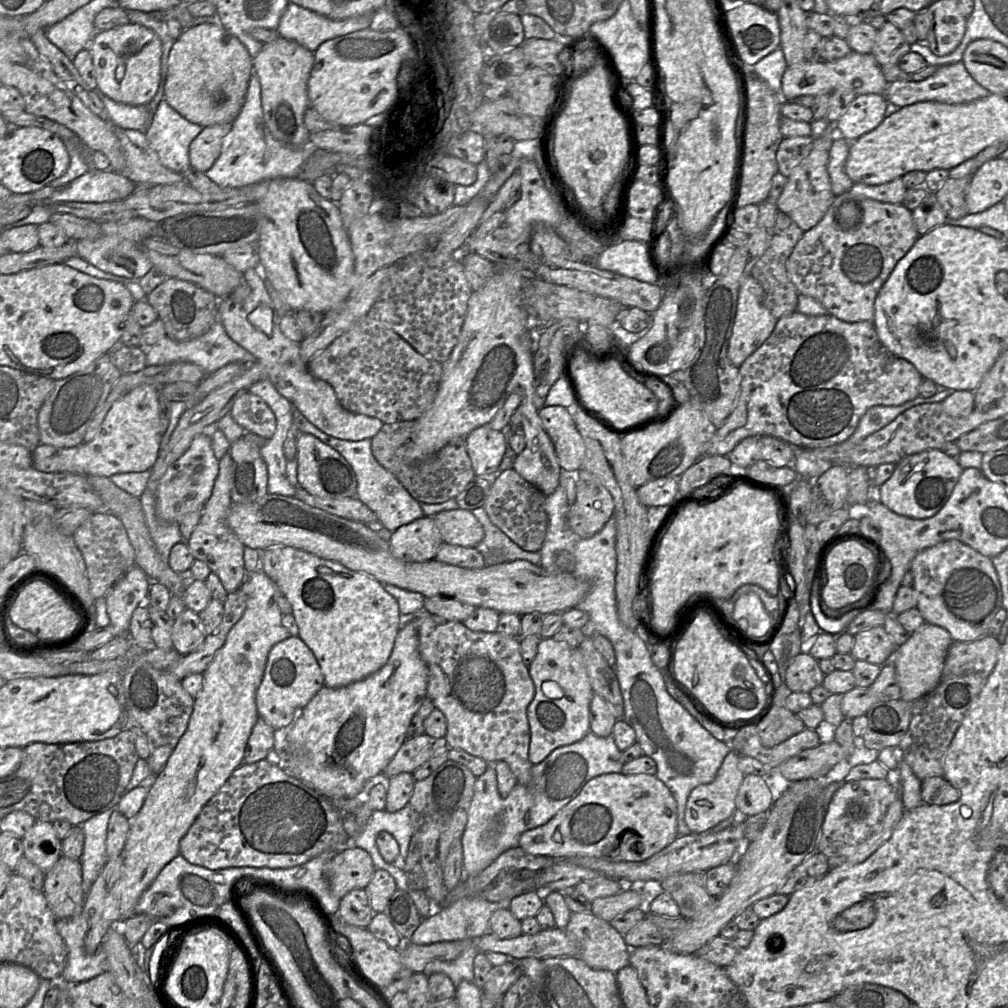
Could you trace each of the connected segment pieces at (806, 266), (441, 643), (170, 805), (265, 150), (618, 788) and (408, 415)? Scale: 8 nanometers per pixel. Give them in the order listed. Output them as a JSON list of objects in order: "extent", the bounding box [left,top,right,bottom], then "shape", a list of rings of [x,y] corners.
[{"extent":[786,191,919,323],"shape":[[[847,191],[836,196],[824,217],[803,233],[787,259],[786,269],[798,294],[817,300],[829,314],[848,323],[874,323],[875,299],[879,290],[919,236],[912,211],[903,204],[883,203]]]},{"extent":[415,611,535,784],"shape":[[[421,611],[415,615],[419,652],[428,668],[427,697],[446,717],[445,739],[451,749],[461,749],[487,763],[506,762],[518,784],[531,780],[530,727],[527,708],[535,685],[524,664],[520,639],[499,632],[475,632],[462,622]]]},{"extent":[119,571,291,920],"shape":[[[262,571],[248,574],[248,600],[240,620],[229,631],[222,648],[207,667],[203,687],[194,698],[188,727],[163,770],[156,776],[144,804],[130,821],[122,853],[119,880],[121,920],[135,914],[135,906],[160,871],[179,854],[181,839],[204,806],[243,763],[245,748],[259,716],[256,692],[272,647],[291,637],[282,624],[276,602],[278,589]]]},{"extent":[204,66,316,189],"shape":[[[252,66],[252,75],[249,79],[244,103],[239,114],[231,123],[231,130],[223,139],[222,149],[219,157],[213,166],[204,174],[220,189],[237,189],[264,180],[272,180],[277,178],[296,178],[300,173],[303,163],[311,155],[314,149],[316,148],[311,146],[304,146],[302,148],[286,147],[274,139],[274,137],[267,130],[264,125],[263,111],[261,106],[261,87]]]},{"extent":[519,773,678,862],"shape":[[[608,773],[597,776],[588,781],[584,785],[580,793],[565,807],[563,807],[548,823],[540,827],[525,831],[520,836],[519,847],[531,855],[546,856],[553,859],[589,856],[616,862],[640,862],[649,859],[654,854],[663,850],[665,847],[670,845],[678,836],[677,803],[671,791],[661,780],[659,780],[655,775],[648,774],[624,775],[622,773]]]},{"extent":[308,313,442,424],"shape":[[[371,313],[337,337],[308,362],[311,374],[330,384],[341,406],[353,413],[392,424],[416,420],[432,405],[441,381],[442,365],[418,353],[407,341],[372,317]]]}]

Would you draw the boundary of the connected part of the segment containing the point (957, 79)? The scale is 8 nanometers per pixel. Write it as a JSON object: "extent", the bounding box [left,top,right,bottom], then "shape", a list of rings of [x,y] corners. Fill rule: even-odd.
{"extent":[885,61,990,108],"shape":[[[963,61],[940,66],[929,78],[922,81],[894,81],[887,85],[885,97],[899,108],[923,101],[962,104],[989,96],[990,92],[979,85],[969,74]]]}

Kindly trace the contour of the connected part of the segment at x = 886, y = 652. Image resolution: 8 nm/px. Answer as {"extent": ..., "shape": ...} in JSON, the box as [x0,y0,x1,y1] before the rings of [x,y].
{"extent":[850,626,896,666],"shape":[[[883,626],[865,629],[854,635],[850,654],[856,660],[882,666],[891,661],[896,645]]]}

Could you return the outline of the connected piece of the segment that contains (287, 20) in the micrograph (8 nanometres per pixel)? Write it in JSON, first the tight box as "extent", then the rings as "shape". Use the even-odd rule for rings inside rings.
{"extent":[277,3,374,52],"shape":[[[289,3],[277,27],[278,34],[315,52],[325,41],[369,28],[374,13],[335,20]]]}

